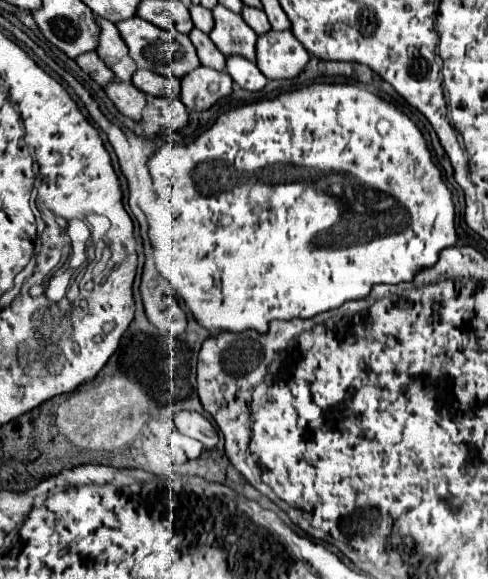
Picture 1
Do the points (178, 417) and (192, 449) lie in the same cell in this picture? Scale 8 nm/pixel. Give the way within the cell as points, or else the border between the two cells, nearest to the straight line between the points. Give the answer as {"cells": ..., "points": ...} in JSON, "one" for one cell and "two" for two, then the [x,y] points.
{"cells":"two","points":[[191,438],[194,438],[195,440],[199,440],[199,442],[202,442],[205,450]]}

